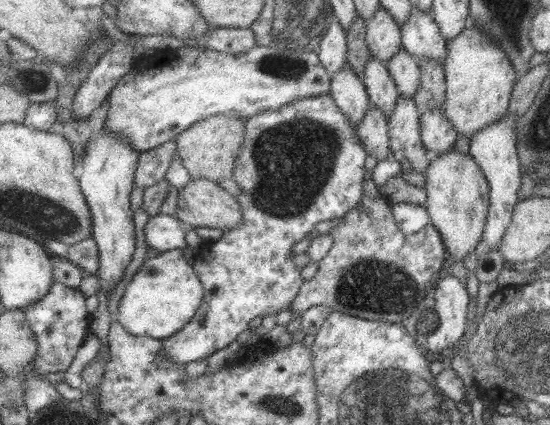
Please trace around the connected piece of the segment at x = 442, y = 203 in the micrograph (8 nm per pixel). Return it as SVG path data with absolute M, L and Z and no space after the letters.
M455 148L430 159L425 174L425 190L427 193L426 209L430 223L441 233L445 243L446 270L453 262L464 260L475 247L485 231L485 223L489 214L489 181L485 173L470 153L463 153Z

